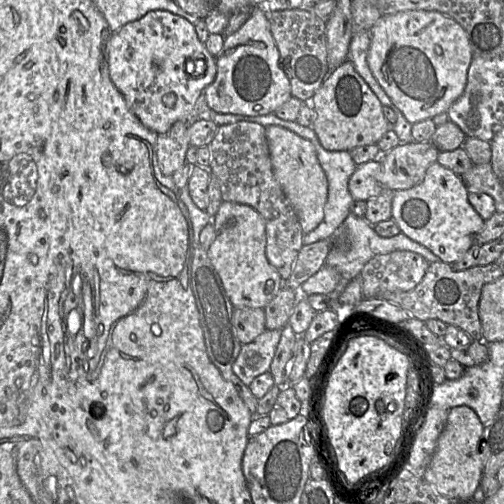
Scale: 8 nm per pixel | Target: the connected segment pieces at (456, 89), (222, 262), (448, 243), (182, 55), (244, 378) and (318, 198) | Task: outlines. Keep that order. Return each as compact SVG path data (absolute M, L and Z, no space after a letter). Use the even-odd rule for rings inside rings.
M406 10L382 15L370 30L369 68L411 124L447 112L463 94L473 51L463 27L438 11Z
M222 201L211 223L215 229L215 239L207 250L208 257L218 272L233 307L264 309L285 281L266 258L263 217L249 205Z
M438 162L427 168L419 185L393 192L392 219L400 231L429 249L444 263L460 261L484 227L485 221L470 204L469 192L461 177Z
M152 10L142 18L125 24L118 31L113 33L108 43L108 64L110 78L116 88L122 93L129 109L137 116L145 127L157 134L168 132L172 125L177 121L191 121L192 119L196 119L194 117L196 102L203 91L214 82L217 74L217 57L213 56L206 48L205 43L198 39L195 26L187 19L166 10ZM188 59L195 61L195 68L191 68L191 71L199 70L199 74L203 76L191 76L187 73L186 61Z
M266 329L254 341L241 345L232 370L246 386L269 371L280 337L281 330Z
M270 125L265 128L274 176L305 235L314 230L324 218L324 206L328 196L326 175L311 141L280 126Z

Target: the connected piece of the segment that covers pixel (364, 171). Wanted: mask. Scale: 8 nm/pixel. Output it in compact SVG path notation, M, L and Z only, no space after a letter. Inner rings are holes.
M379 159L358 165L348 182L353 200L367 201L379 195L385 187L381 184L382 164Z

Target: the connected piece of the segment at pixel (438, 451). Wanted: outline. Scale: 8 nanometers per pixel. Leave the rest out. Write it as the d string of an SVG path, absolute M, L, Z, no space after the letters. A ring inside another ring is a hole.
M468 406L449 410L446 425L441 432L434 454L424 473L424 479L442 496L451 501L472 501L483 476L481 442L484 425Z

